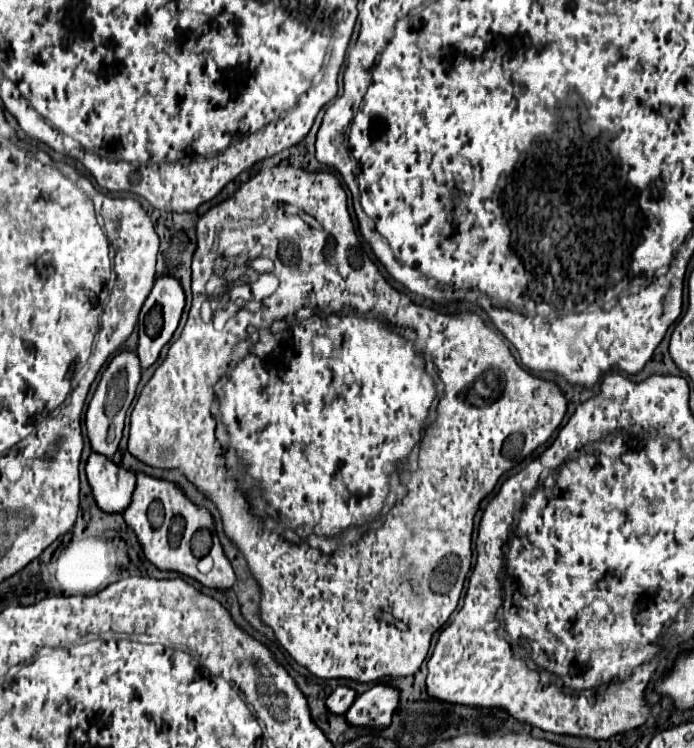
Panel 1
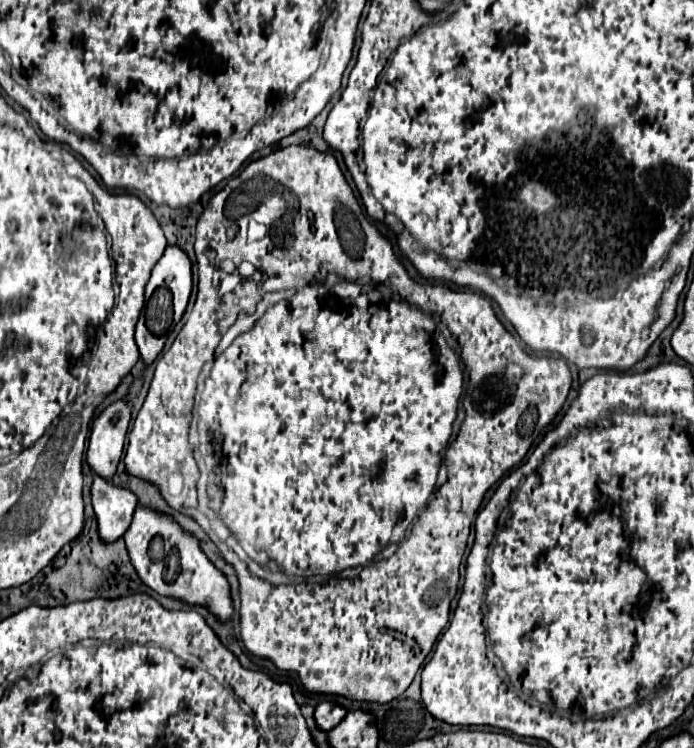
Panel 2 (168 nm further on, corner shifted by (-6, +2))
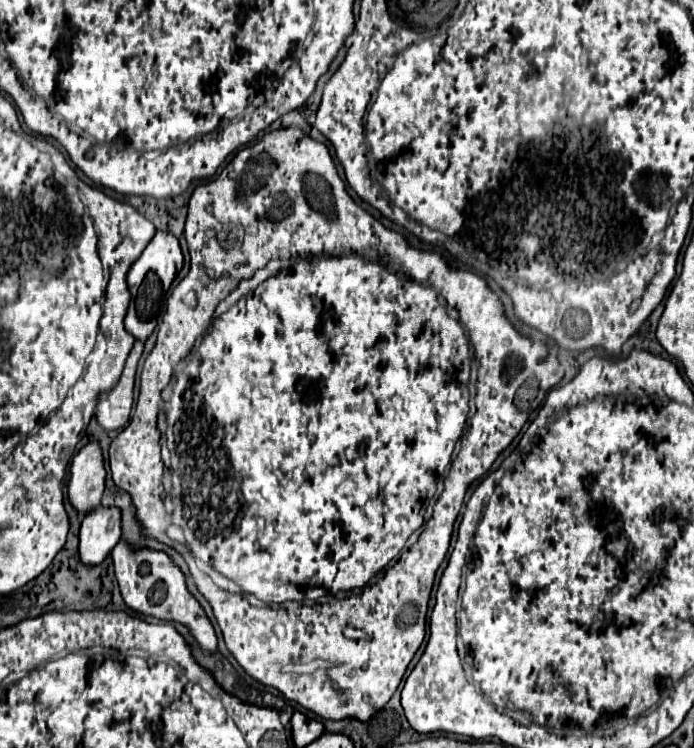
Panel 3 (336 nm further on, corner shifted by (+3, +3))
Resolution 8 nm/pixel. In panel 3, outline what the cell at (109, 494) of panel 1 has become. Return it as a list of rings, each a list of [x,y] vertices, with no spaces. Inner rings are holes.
[[[98,507],[80,525],[80,561],[86,567],[100,565],[120,541],[120,511]]]

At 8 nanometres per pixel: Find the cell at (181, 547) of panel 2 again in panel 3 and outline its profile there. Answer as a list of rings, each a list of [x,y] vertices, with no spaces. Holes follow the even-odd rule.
[[[120,541],[114,547],[112,561],[114,561],[116,579],[118,579],[122,599],[130,609],[134,609],[136,613],[146,615],[146,617],[156,617],[156,619],[162,619],[162,621],[182,623],[190,629],[190,635],[196,639],[196,643],[200,645],[202,651],[206,651],[206,653],[216,651],[216,633],[214,633],[212,623],[204,615],[200,603],[188,593],[186,583],[184,583],[184,573],[172,563],[172,559],[166,553],[150,551],[150,549],[134,551],[124,541]],[[142,565],[150,567],[148,575],[140,573]]]

